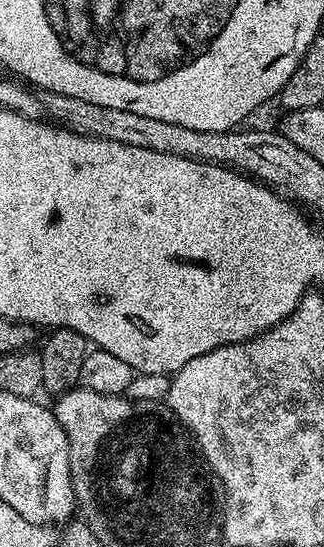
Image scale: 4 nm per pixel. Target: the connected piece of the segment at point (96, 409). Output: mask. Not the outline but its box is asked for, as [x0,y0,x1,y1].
[52,386,133,511]

